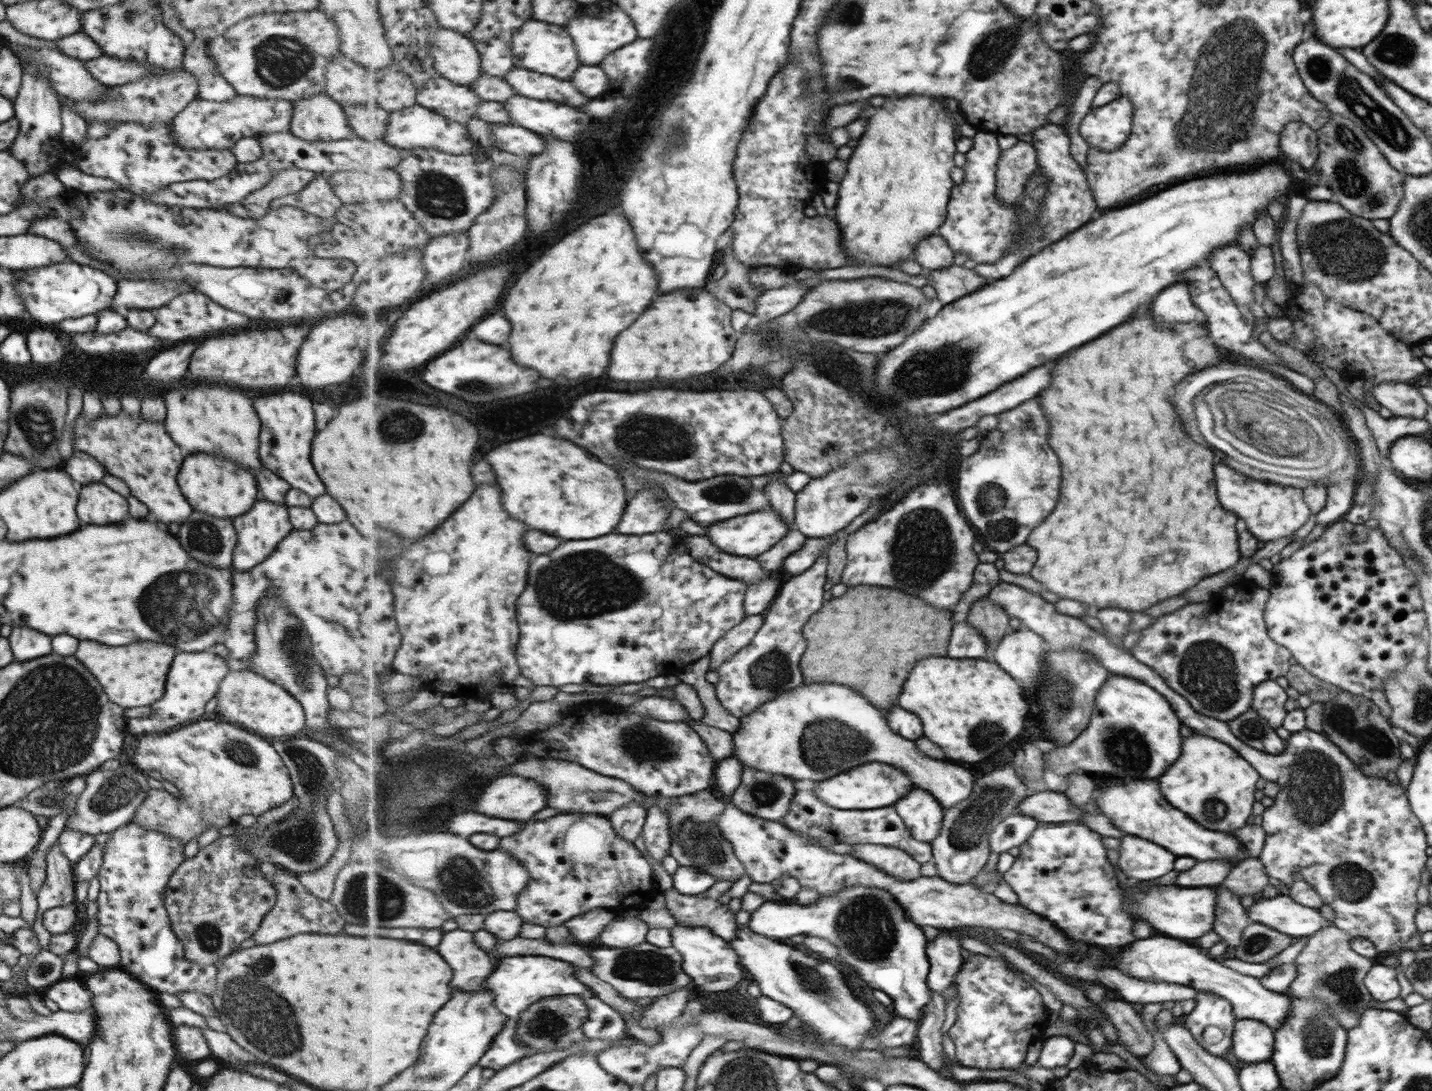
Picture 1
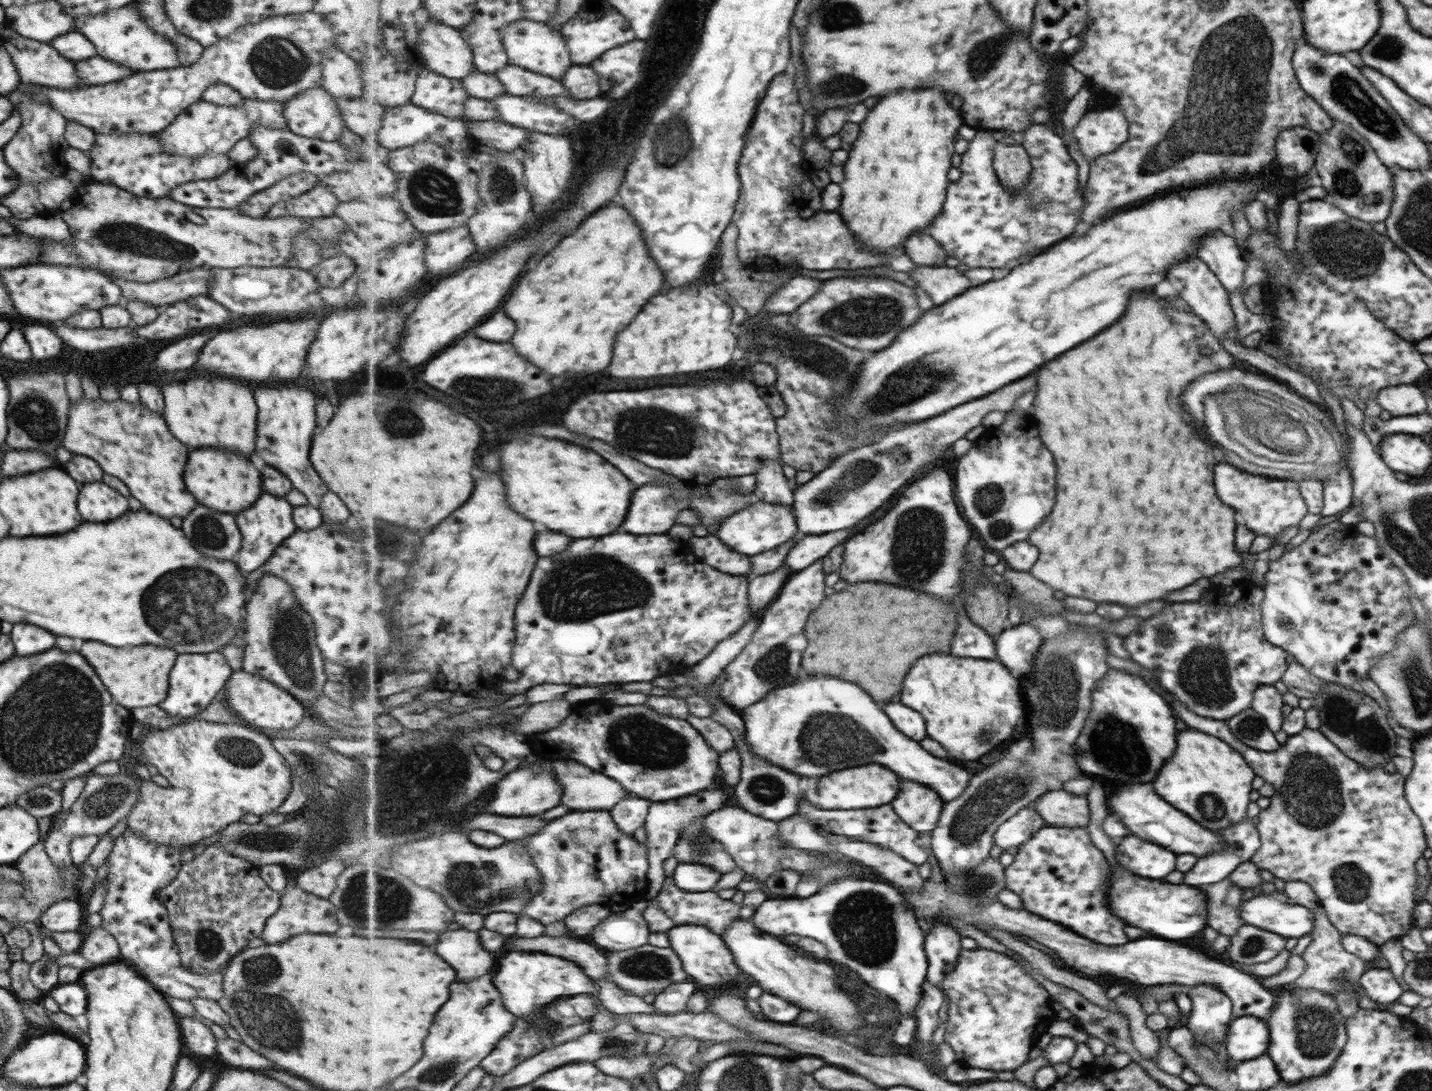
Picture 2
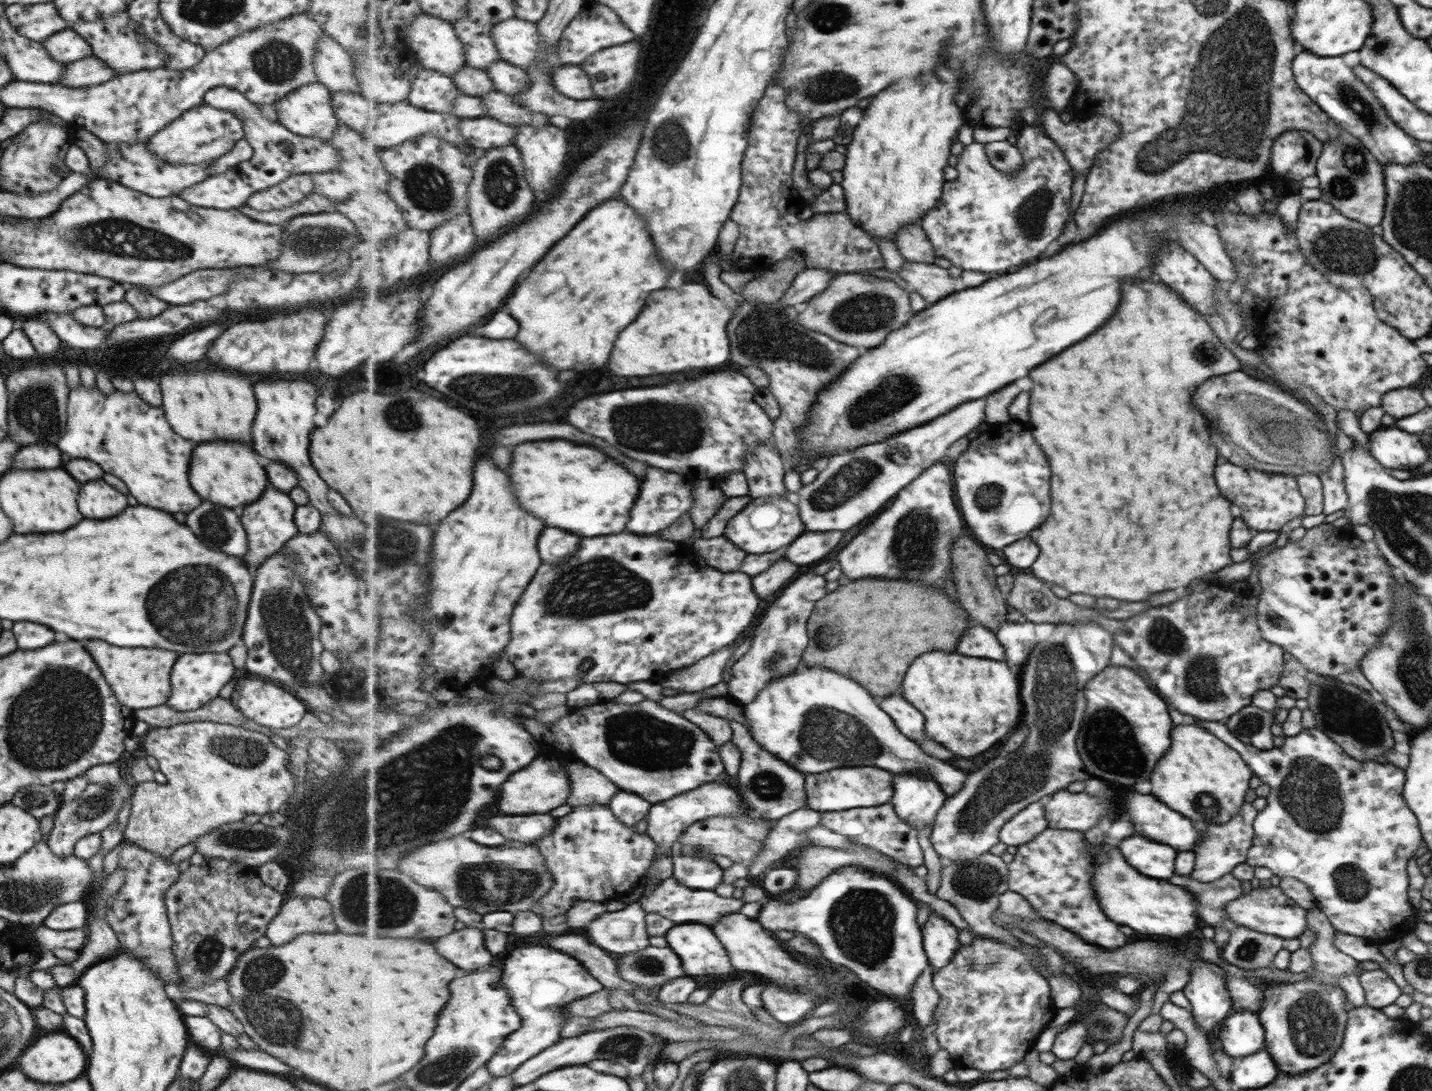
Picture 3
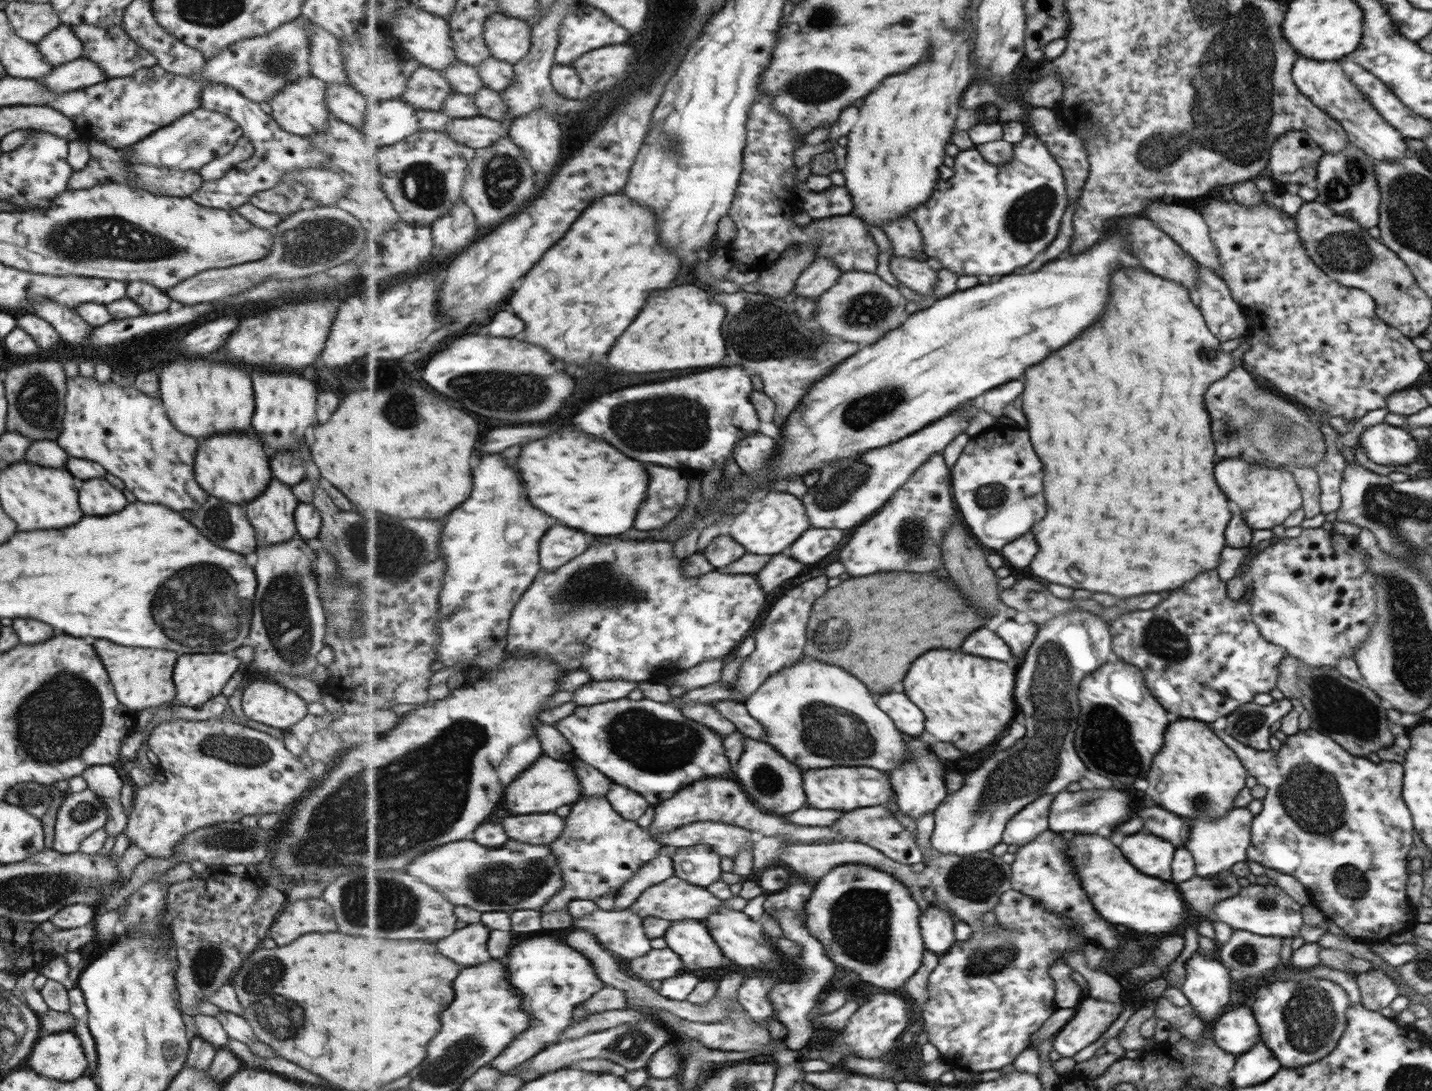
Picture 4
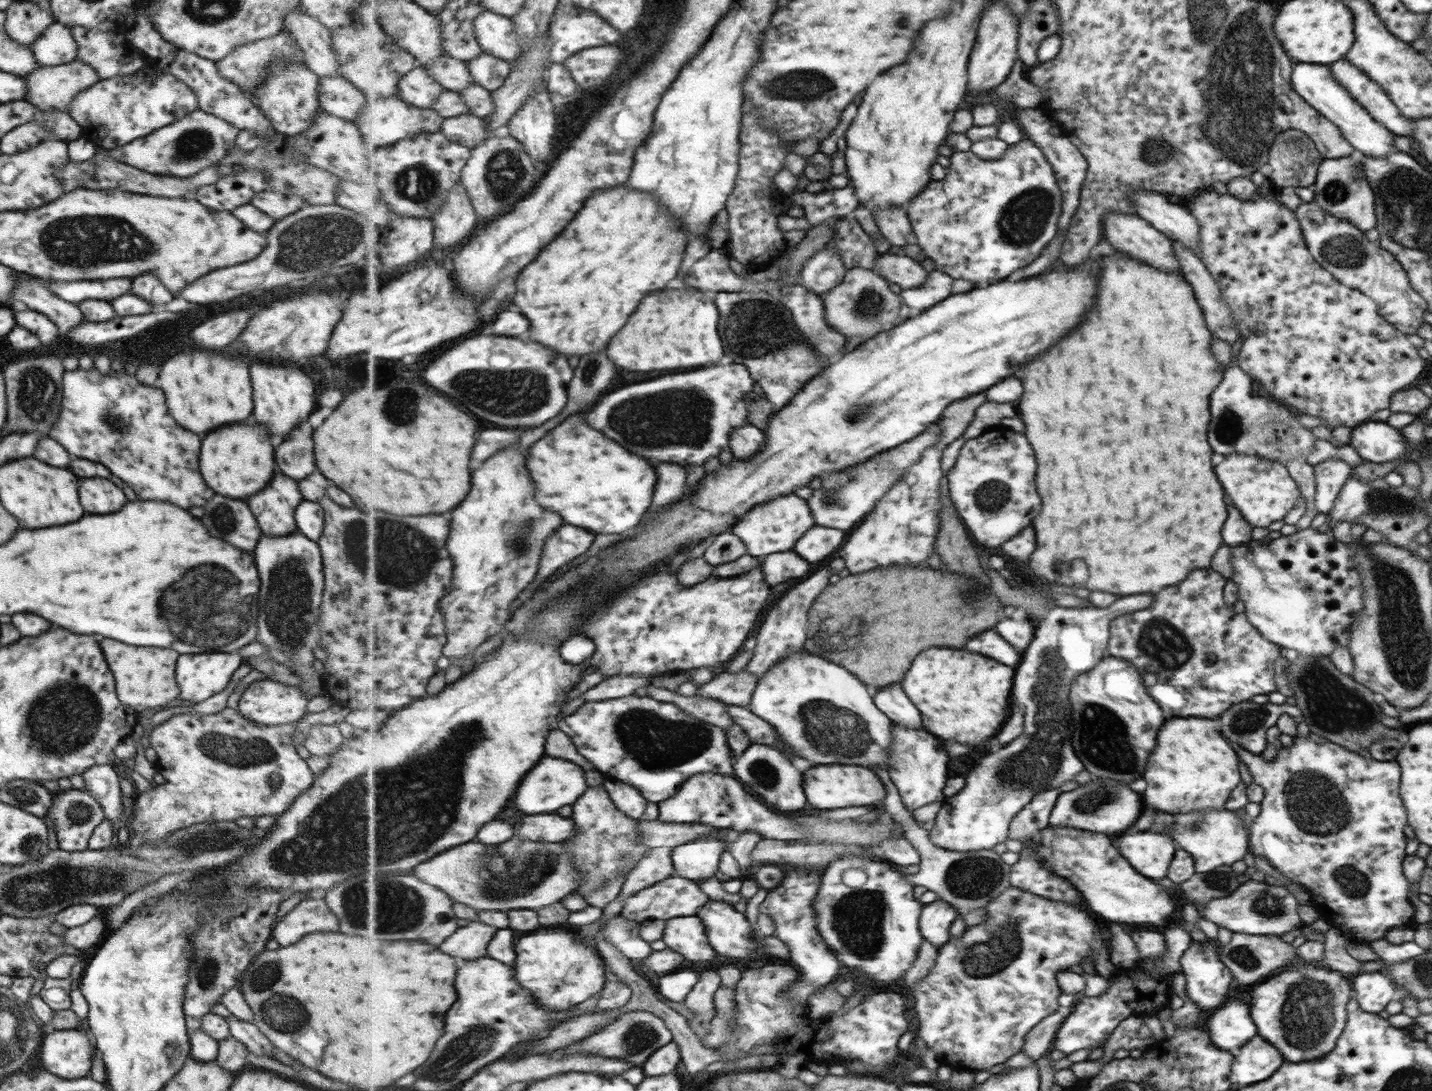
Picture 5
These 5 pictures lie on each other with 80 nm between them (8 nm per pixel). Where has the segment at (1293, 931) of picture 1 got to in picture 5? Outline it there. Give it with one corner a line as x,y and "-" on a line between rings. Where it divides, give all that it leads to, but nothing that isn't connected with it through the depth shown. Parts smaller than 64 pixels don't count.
1248,878
1244,883
1239,884
1237,890
1233,890
1229,896
1213,898
1205,902
1199,908
1199,914
1205,920
1226,928
1232,933
1281,936
1286,932
1295,931
1295,928
1302,924
1297,914
1297,905
1291,892
1281,884
1269,885

